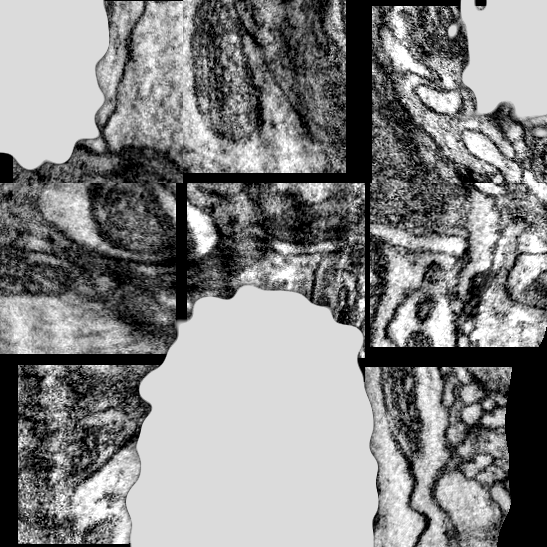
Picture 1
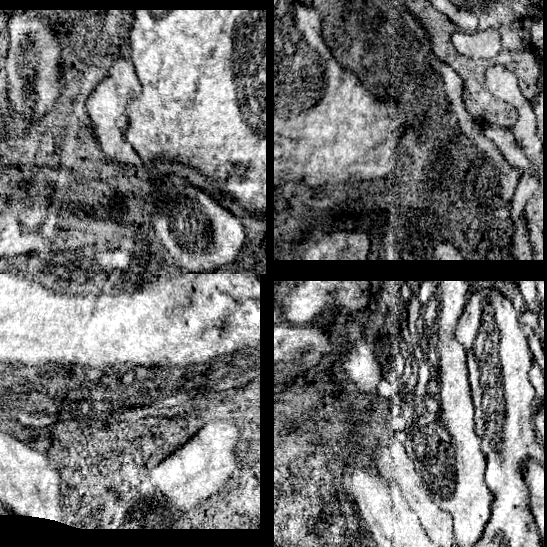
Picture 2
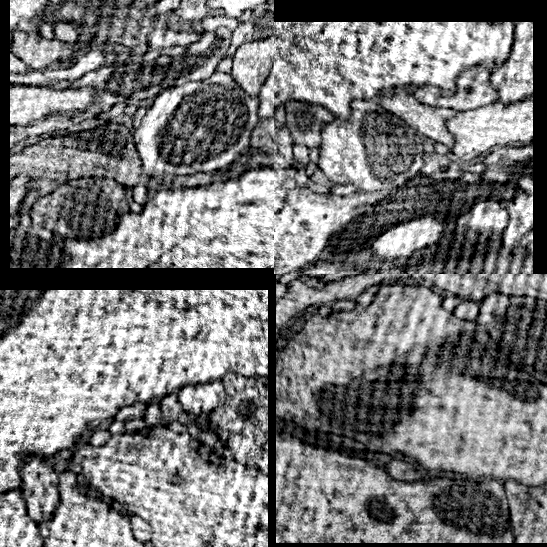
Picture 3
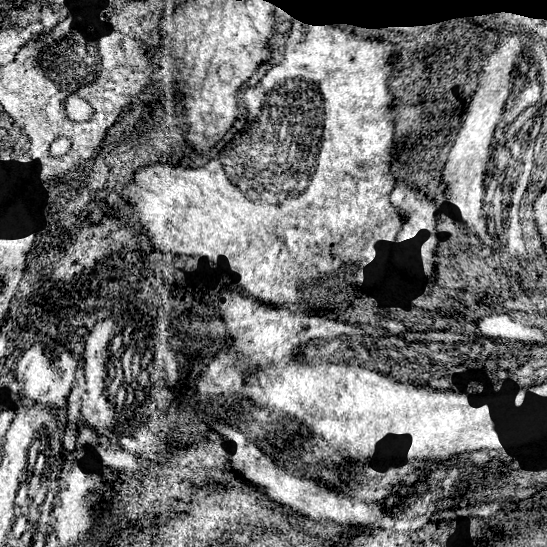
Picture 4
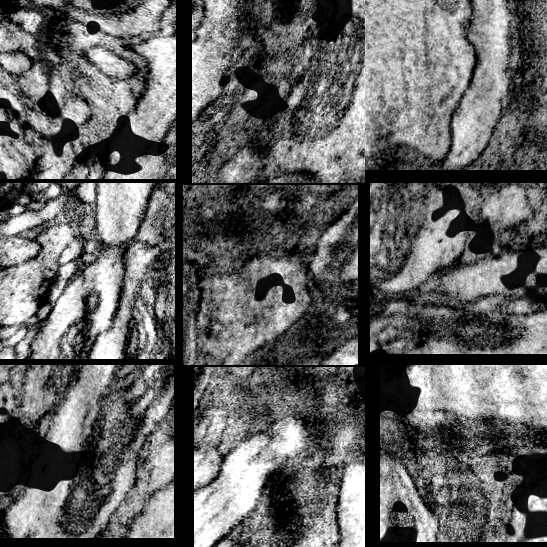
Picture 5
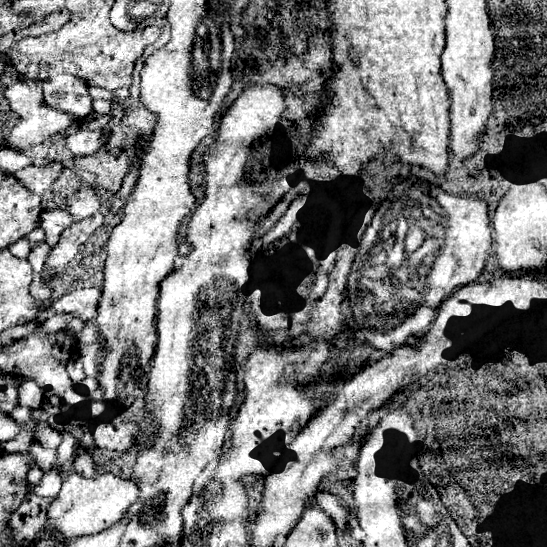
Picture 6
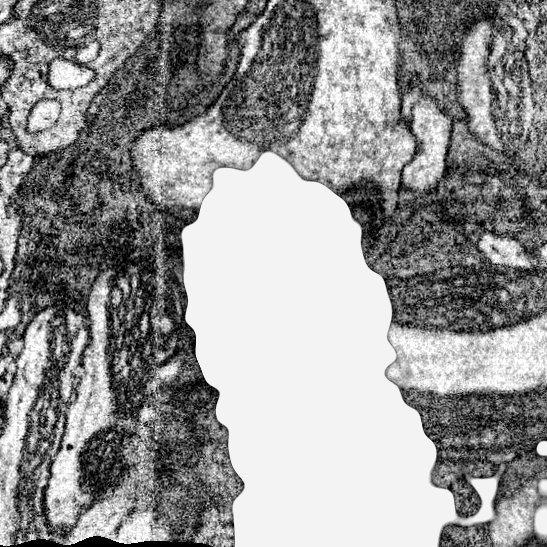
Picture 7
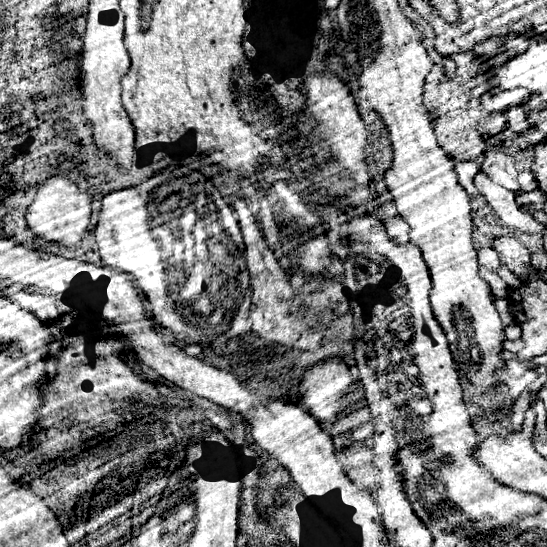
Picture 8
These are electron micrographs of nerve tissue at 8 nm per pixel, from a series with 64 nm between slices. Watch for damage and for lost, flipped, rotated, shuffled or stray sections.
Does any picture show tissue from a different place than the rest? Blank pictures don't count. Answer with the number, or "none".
3

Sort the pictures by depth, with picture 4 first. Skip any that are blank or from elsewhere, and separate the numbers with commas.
4, 7, 2, 1, 5, 8, 6

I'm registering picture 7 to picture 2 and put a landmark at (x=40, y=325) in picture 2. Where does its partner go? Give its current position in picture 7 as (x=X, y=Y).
(x=495, y=360)

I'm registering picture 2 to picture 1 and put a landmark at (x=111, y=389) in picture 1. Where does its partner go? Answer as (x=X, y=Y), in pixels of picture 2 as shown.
(x=160, y=387)

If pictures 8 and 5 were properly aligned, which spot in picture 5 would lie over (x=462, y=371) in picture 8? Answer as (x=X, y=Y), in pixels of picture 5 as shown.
(x=82, y=351)

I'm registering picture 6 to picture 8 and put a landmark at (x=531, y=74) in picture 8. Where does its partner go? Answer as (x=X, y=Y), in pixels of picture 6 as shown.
(x=42, y=120)

